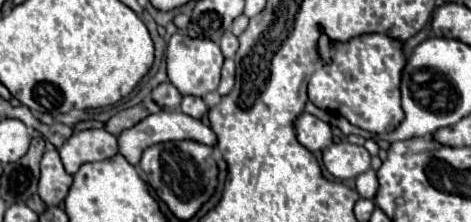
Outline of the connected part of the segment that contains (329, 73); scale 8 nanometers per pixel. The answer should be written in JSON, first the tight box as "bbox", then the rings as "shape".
{"bbox":[308,34,404,134],"shape":[[[364,34],[358,38],[352,38],[350,42],[334,44],[336,54],[332,58],[332,64],[324,64],[322,70],[318,70],[314,76],[310,76],[308,82],[308,96],[310,100],[330,112],[338,112],[346,120],[350,120],[354,126],[374,134],[390,134],[400,126],[404,120],[404,110],[400,106],[400,72],[404,68],[404,54],[402,54],[402,42],[392,40],[386,34]]]}

